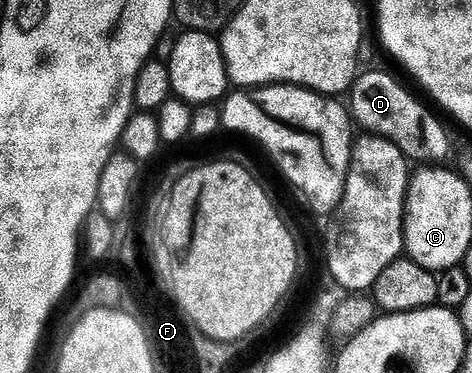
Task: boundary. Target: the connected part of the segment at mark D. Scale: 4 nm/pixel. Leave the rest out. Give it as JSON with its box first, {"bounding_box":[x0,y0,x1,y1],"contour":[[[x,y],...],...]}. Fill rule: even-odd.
{"bounding_box":[350,71,452,165],"contour":[[[368,71],[357,74],[356,82],[350,88],[350,115],[357,124],[364,126],[365,132],[381,135],[386,141],[398,145],[405,159],[416,165],[440,165],[444,158],[452,151],[452,139],[448,136],[446,128],[440,124],[440,119],[432,111],[427,111],[394,76],[388,71]]]}

